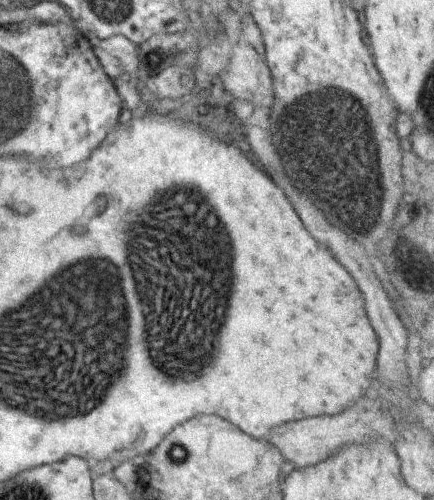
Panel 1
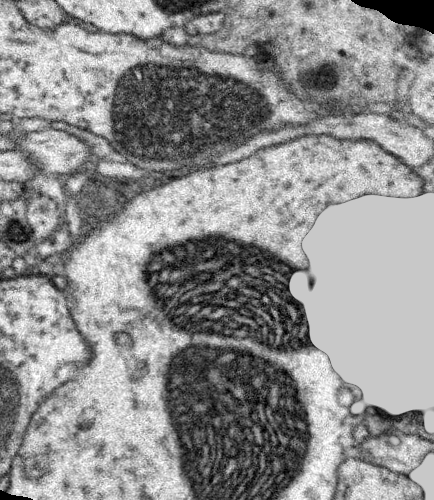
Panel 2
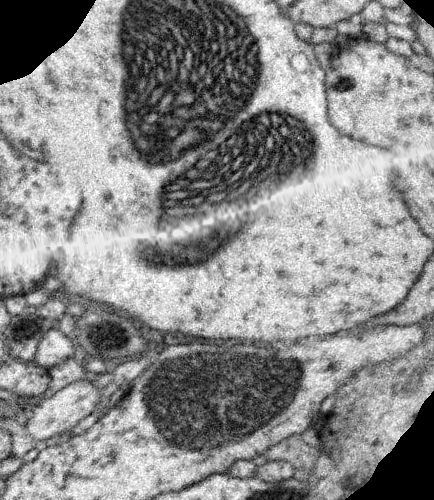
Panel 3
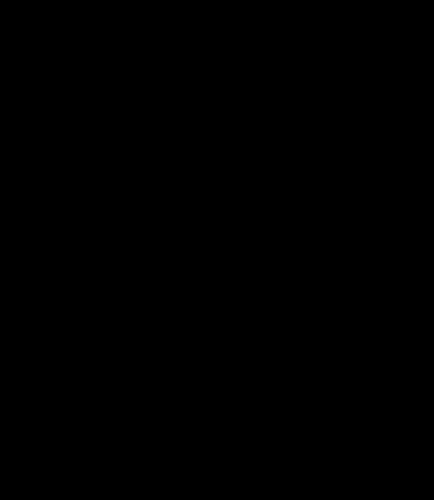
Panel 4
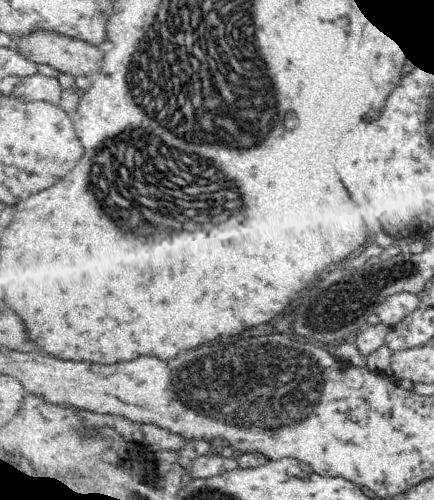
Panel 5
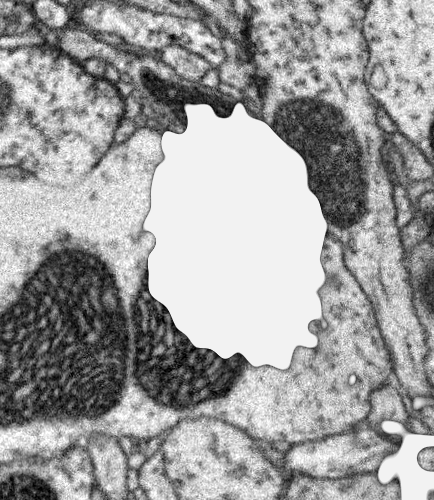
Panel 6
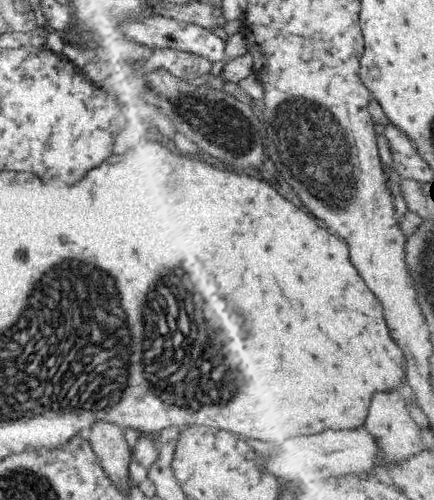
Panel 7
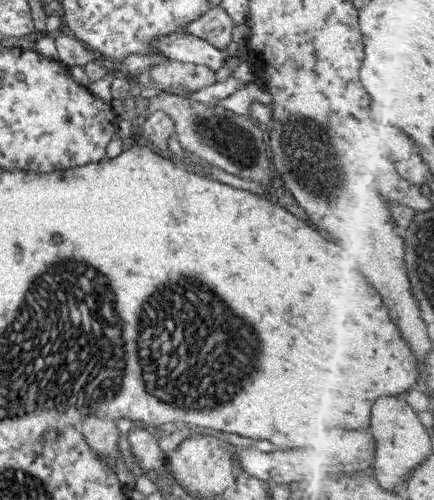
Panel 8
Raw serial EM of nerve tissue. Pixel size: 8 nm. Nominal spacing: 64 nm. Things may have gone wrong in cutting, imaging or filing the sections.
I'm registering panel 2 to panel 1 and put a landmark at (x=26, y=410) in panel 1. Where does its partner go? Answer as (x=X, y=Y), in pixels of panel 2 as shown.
(x=279, y=486)

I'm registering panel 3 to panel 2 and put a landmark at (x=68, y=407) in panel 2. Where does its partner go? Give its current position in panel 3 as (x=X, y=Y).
(x=44, y=145)

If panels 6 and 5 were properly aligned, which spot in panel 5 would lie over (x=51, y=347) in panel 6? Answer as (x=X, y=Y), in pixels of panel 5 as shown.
(x=203, y=60)

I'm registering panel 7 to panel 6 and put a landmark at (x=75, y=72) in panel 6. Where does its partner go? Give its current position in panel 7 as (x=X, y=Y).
(x=78, y=74)

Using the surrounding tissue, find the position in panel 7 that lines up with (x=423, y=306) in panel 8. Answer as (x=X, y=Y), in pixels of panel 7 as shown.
(x=419, y=307)

